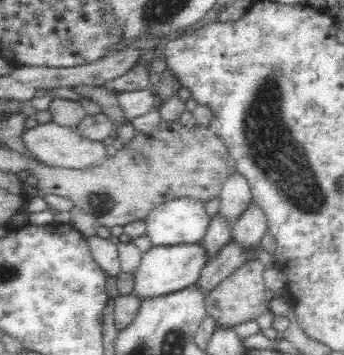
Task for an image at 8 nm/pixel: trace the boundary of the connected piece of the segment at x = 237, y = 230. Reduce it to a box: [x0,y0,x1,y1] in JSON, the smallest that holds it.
[231,201,268,251]

